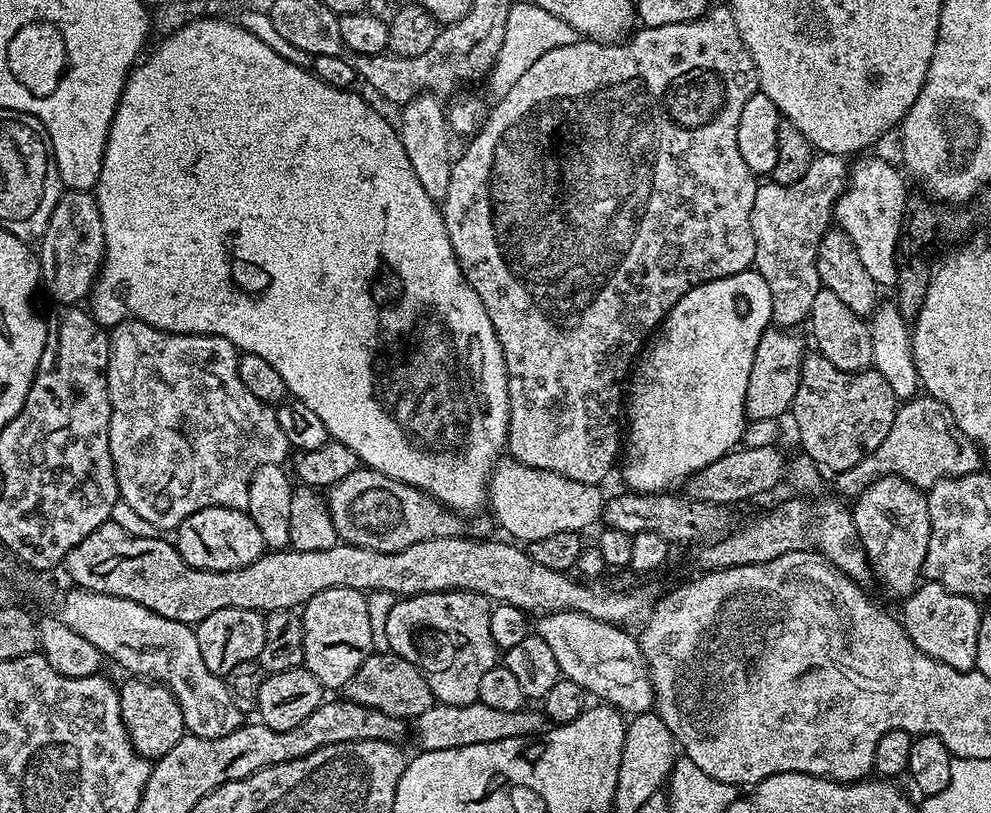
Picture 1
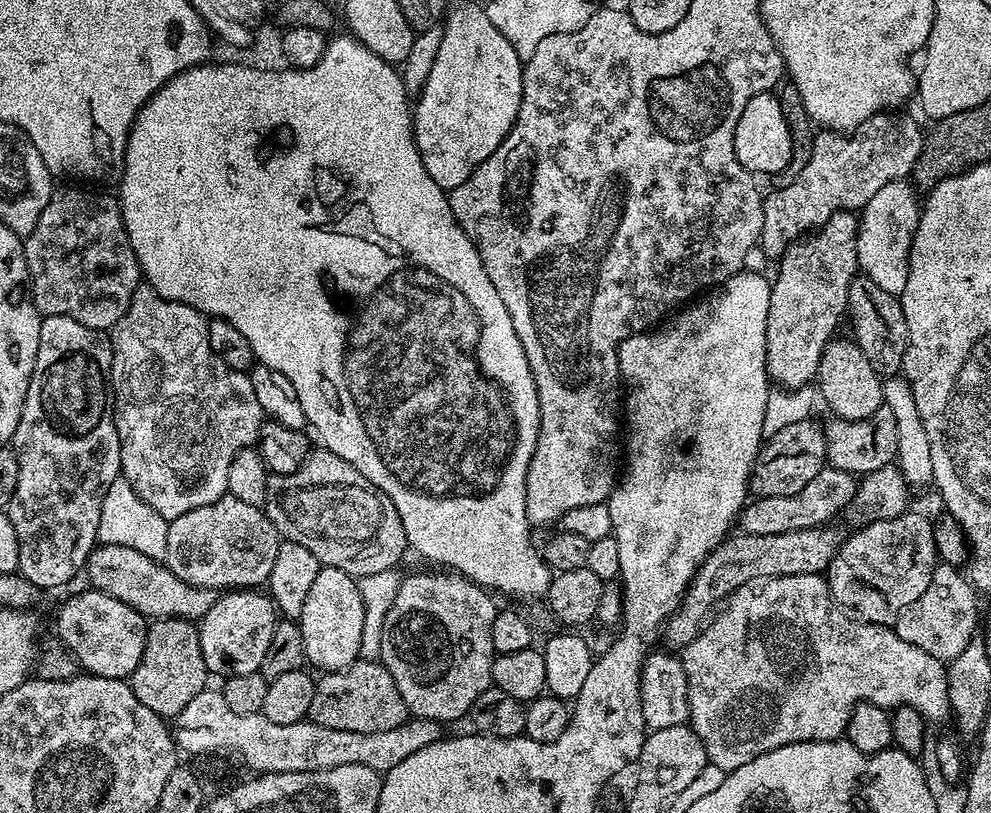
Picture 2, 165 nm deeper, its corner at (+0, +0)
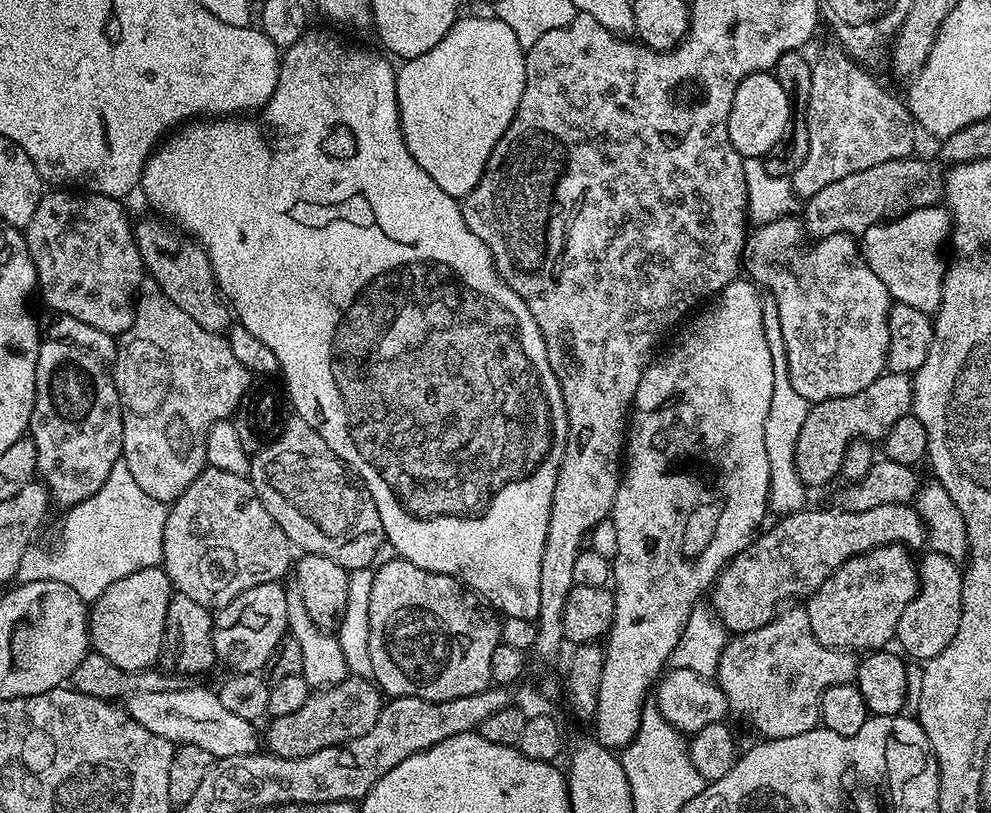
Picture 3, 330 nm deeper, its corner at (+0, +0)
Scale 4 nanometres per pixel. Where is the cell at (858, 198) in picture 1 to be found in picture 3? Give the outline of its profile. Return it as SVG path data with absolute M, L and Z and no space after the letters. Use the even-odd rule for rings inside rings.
M940 206L916 208L905 216L899 216L892 218L897 220L889 219L879 229L881 240L863 241L864 260L870 266L870 270L878 274L882 286L886 286L889 296L895 303L914 306L914 310L922 310L929 314L935 313L942 298L946 267L945 257L940 257L940 251L943 248L945 251L950 240L951 215L947 207Z

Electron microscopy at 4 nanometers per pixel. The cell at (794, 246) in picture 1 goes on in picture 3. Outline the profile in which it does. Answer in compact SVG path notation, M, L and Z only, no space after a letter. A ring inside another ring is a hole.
M829 42L812 60L812 85L806 110L806 130L810 134L810 150L806 162L790 177L792 188L797 197L807 198L818 194L822 186L846 178L858 170L878 166L891 160L907 160L913 155L912 147L916 144L918 125L912 119L912 111L903 99L891 96L874 77L863 72L861 65L853 60L839 44Z

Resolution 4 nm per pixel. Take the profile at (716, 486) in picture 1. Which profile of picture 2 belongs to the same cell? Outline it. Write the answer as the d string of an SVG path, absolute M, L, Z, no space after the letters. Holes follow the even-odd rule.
M809 418L802 422L794 422L794 426L786 426L782 430L778 430L778 434L767 437L760 445L760 452L756 455L756 460L752 463L752 479L750 481L750 488L756 496L781 496L782 494L798 494L798 490L802 490L810 483L819 472L826 467L826 461L828 458L828 451L826 450L826 438L824 437L824 429L818 423L815 424L815 419Z

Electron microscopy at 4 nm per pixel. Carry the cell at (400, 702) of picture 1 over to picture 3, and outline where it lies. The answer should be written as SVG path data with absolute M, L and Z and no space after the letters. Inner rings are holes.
M349 675L347 680L329 688L313 691L306 703L294 714L273 716L267 721L268 729L263 729L262 740L267 751L287 760L301 760L304 756L318 754L318 750L362 738L370 726L378 722L378 714L386 703L379 687L371 679Z

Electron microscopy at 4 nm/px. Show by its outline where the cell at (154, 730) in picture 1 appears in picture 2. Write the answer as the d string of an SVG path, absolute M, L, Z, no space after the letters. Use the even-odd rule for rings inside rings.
M161 616L148 625L148 641L142 662L133 670L130 683L138 702L150 706L154 714L174 718L199 692L209 687L210 673L202 658L200 630L193 621L177 616Z

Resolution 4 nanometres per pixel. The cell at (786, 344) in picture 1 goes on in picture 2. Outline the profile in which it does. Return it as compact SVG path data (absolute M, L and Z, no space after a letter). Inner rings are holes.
M836 212L821 228L791 244L779 257L780 269L776 280L771 281L770 310L766 314L766 366L768 379L786 389L806 388L816 380L824 347L833 339L836 327L848 310L850 282L858 275L858 254L856 253L856 212Z

